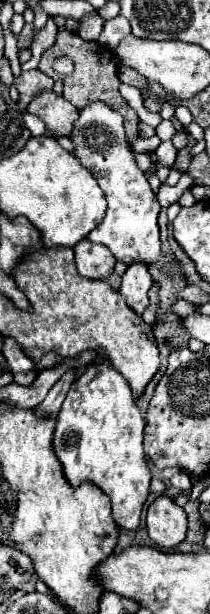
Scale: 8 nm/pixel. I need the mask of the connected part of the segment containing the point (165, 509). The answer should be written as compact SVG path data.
M160 495L148 505L146 529L156 545L174 547L186 537L186 513L174 503L174 499Z

